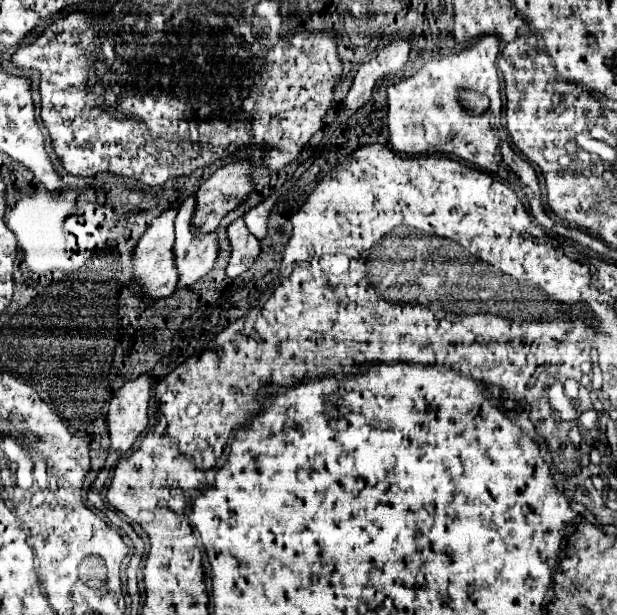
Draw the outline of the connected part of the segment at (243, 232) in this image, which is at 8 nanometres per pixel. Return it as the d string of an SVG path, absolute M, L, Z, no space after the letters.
M242 218L234 220L226 228L226 234L228 234L228 240L230 240L230 248L232 248L232 254L230 254L230 260L228 260L228 266L226 266L226 276L236 278L252 266L252 262L260 254L260 242L258 242L258 238L254 238L248 232Z

